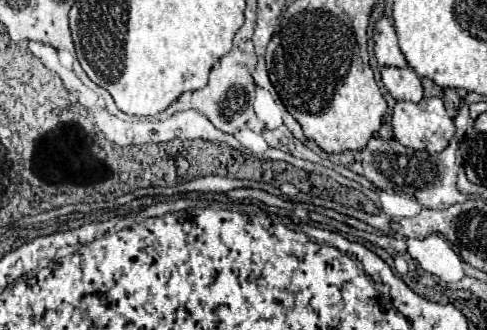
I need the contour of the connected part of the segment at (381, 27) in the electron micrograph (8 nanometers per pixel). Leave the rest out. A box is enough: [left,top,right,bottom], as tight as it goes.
[373,17,407,67]

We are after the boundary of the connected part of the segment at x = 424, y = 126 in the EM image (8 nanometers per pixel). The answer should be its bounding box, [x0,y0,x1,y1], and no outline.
[393,97,455,153]

